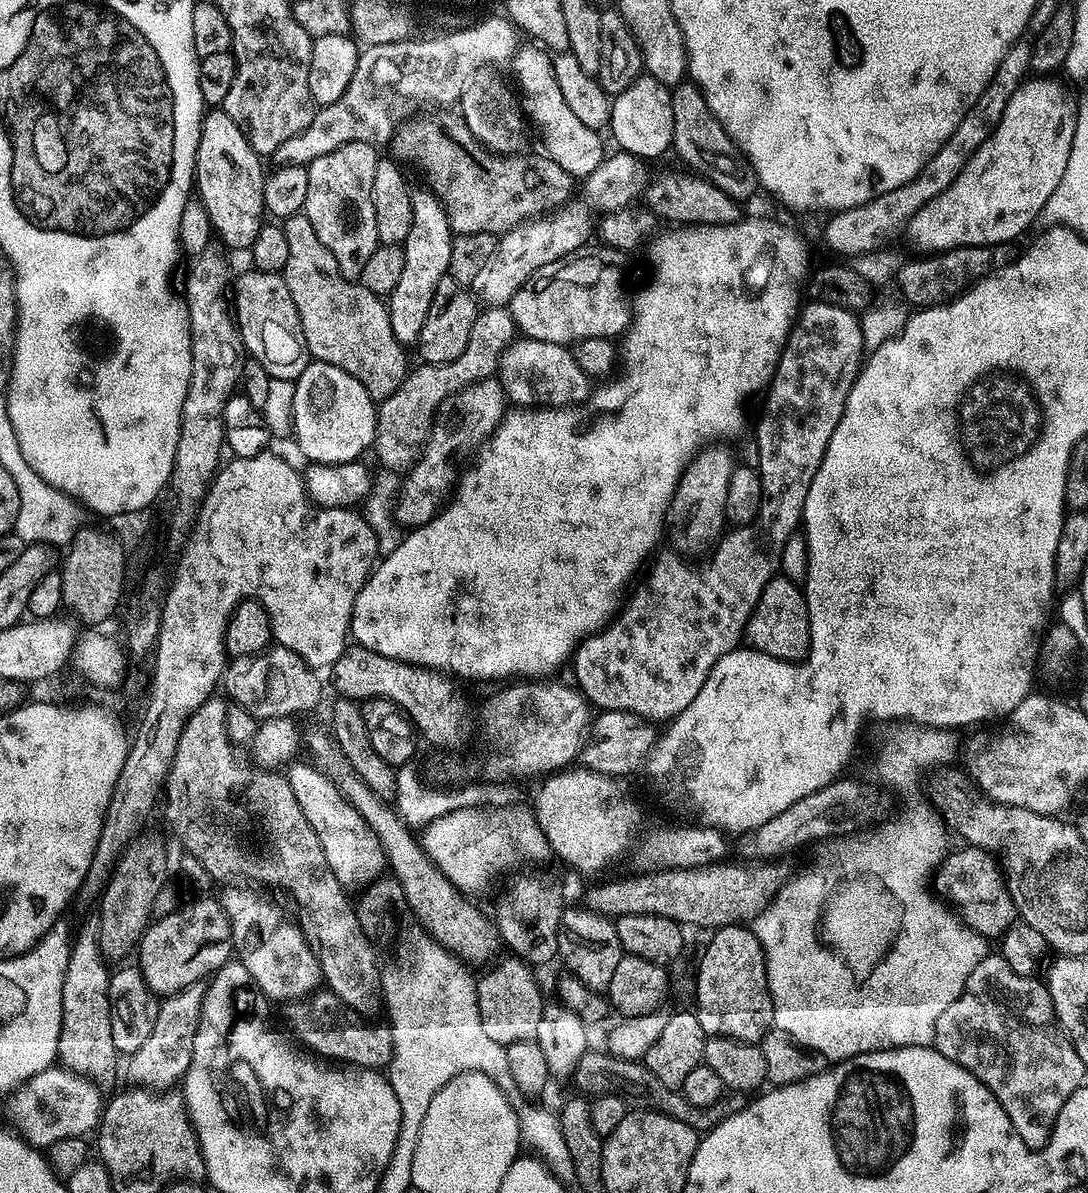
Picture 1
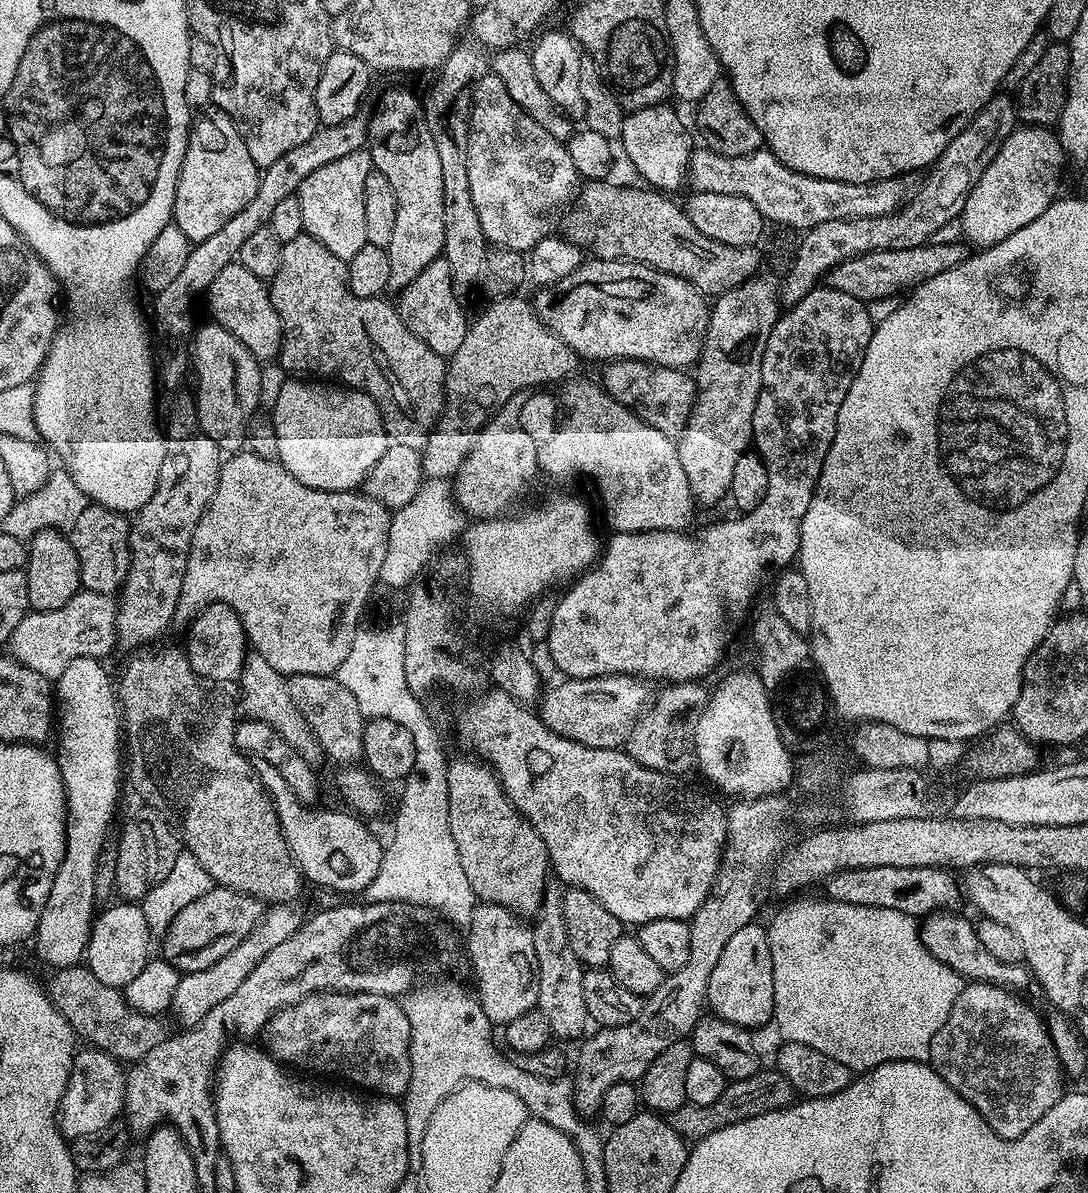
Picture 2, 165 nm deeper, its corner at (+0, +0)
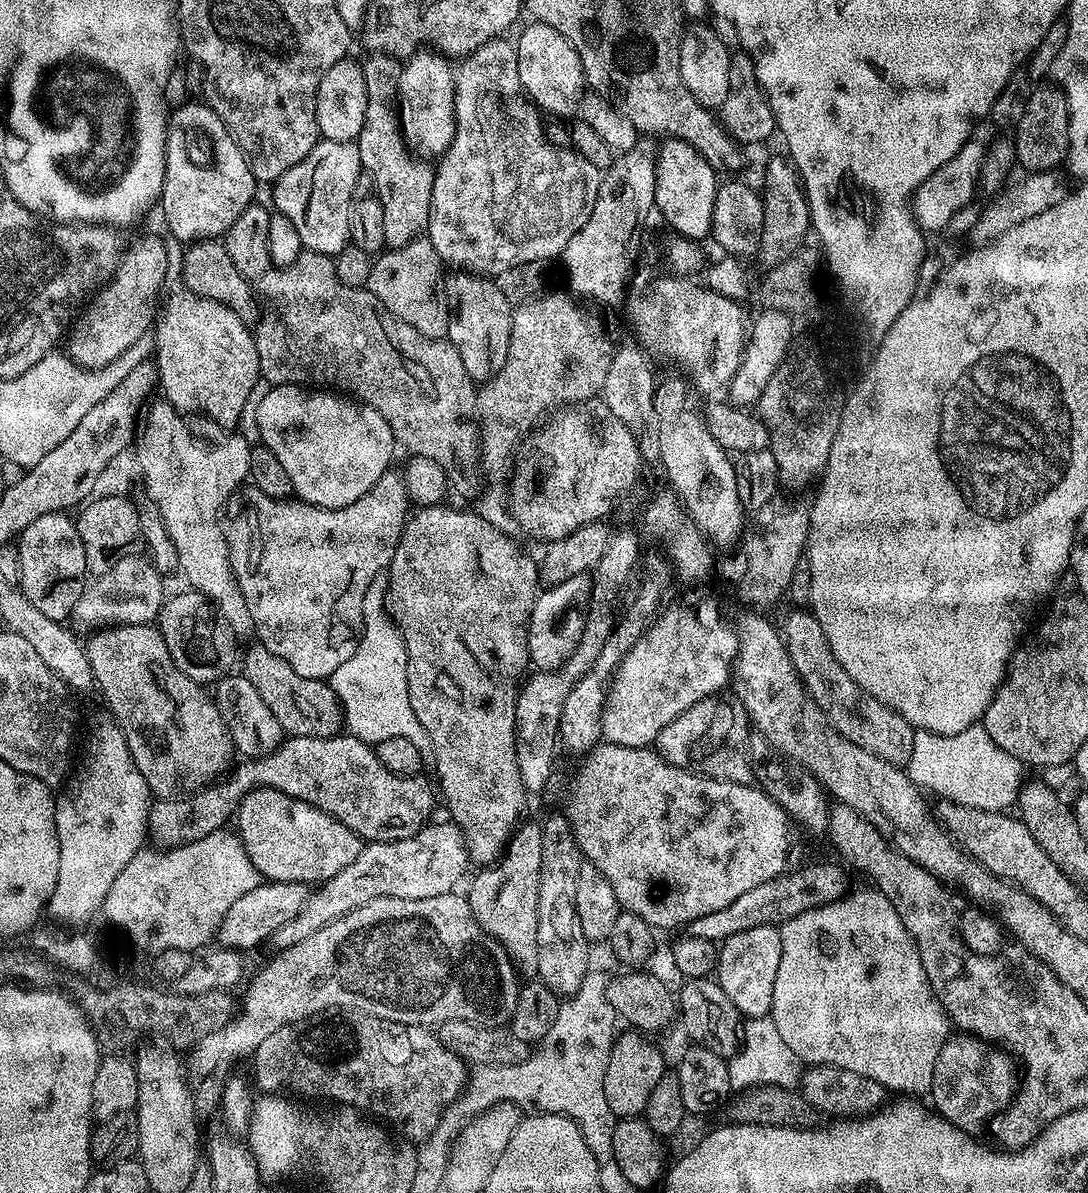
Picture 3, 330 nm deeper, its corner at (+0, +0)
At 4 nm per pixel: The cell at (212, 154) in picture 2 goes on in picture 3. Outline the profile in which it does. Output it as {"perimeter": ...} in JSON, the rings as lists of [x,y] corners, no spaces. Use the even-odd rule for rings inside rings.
{"perimeter":[[[189,102],[169,115],[166,166],[158,201],[169,234],[183,242],[223,237],[234,226],[238,214],[253,203],[252,195],[258,188],[244,152],[236,145],[222,118],[207,103],[199,103]]]}

